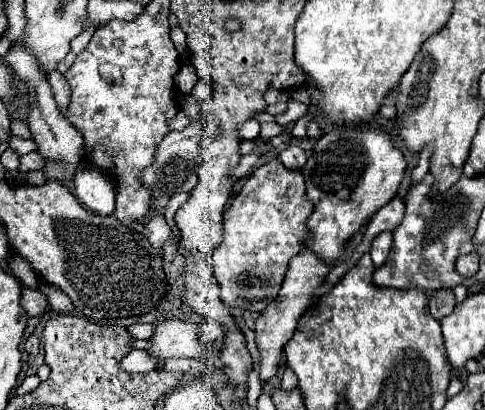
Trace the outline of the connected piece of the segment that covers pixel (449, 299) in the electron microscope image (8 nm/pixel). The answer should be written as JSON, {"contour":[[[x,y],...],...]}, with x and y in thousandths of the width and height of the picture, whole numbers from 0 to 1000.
{"contour":[[[907,705],[907,710],[895,710],[891,724],[887,724],[882,749],[887,749],[891,773],[903,778],[903,783],[907,783],[911,773],[928,768],[932,754],[940,749],[940,734],[936,734],[936,715],[932,715],[932,705]]]}

